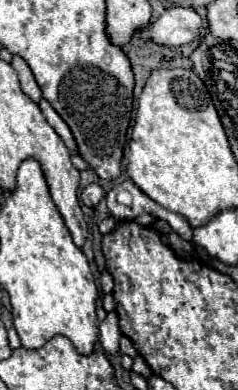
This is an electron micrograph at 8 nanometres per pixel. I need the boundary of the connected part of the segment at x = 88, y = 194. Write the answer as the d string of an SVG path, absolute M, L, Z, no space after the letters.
M90 184L82 190L82 202L88 206L88 208L96 208L98 202L104 198L104 190L98 186L98 184Z

